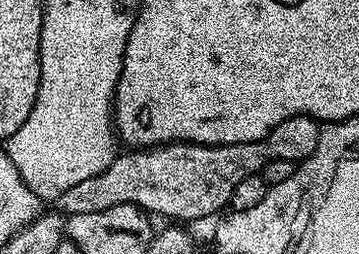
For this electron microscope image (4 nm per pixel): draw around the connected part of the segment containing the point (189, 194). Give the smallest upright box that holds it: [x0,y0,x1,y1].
[54,114,321,220]

